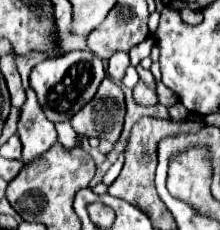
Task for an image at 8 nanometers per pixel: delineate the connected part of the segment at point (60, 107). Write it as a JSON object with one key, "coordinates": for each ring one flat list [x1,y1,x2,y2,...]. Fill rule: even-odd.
{"coordinates":[[72,50,58,56,50,56,42,60,38,66,34,66,30,74,30,86,36,90,38,102,46,112,48,120,62,122,74,116,80,108,84,108,94,98,104,78,106,78,106,70,98,56,94,56,88,50]]}

